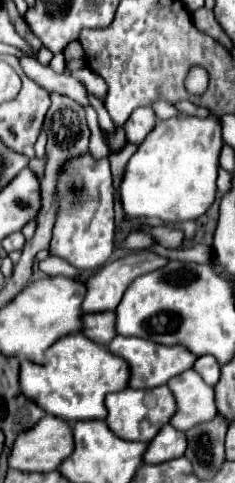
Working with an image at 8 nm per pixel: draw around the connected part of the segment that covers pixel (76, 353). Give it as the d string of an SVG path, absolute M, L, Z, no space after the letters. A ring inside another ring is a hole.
M68 334L56 342L56 352L53 354L54 344L49 348L50 366L38 366L30 360L24 360L20 366L20 386L22 392L32 398L40 408L48 414L58 416L68 422L78 420L104 420L106 406L104 398L110 392L118 392L128 388L126 382L130 380L130 366L126 366L124 358L110 354L106 348L90 342L84 334Z

